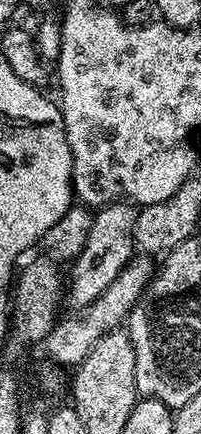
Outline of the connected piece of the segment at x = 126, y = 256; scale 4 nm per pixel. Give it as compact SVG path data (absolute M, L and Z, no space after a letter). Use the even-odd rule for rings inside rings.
M113 203L103 206L93 216L85 246L70 265L72 282L69 280L66 285L66 301L73 305L73 310L83 311L88 305L92 305L133 259L137 212L135 204Z

